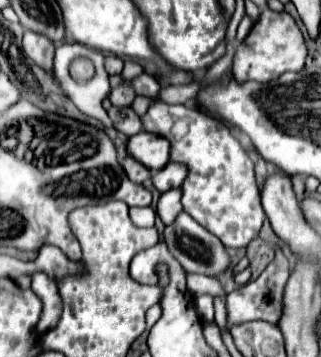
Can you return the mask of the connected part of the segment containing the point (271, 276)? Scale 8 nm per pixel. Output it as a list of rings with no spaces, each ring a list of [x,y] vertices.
[[[278,250],[274,262],[256,280],[252,280],[252,282],[248,282],[248,284],[244,284],[238,290],[228,294],[228,300],[226,300],[226,310],[228,310],[226,330],[230,330],[232,326],[236,326],[240,322],[250,322],[250,320],[266,320],[266,322],[278,324],[280,314],[282,314],[282,292],[284,292],[288,276],[290,276],[288,260]]]

